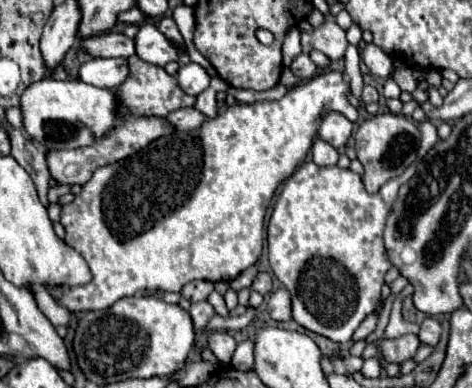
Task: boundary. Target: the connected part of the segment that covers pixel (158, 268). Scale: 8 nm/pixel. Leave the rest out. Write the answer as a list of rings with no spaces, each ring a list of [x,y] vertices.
[[[327,69],[327,71],[319,73],[319,75],[315,75],[313,79],[309,79],[307,83],[289,89],[285,93],[285,97],[279,99],[279,101],[255,101],[255,103],[249,103],[249,105],[237,103],[237,105],[225,109],[215,119],[205,121],[201,127],[197,127],[193,131],[175,131],[171,135],[159,137],[153,143],[149,143],[145,149],[137,151],[135,155],[131,155],[131,157],[127,157],[123,161],[99,167],[93,173],[91,181],[83,185],[81,193],[71,203],[63,205],[63,209],[61,209],[61,225],[65,227],[65,239],[63,241],[69,247],[73,247],[87,261],[93,277],[91,277],[89,283],[77,285],[77,287],[47,285],[49,295],[53,295],[57,299],[57,303],[61,303],[67,311],[79,313],[79,311],[95,311],[95,309],[111,307],[115,301],[119,301],[123,297],[129,297],[129,295],[135,295],[135,293],[139,293],[143,289],[151,289],[151,291],[161,289],[161,291],[179,293],[183,289],[183,285],[187,285],[189,281],[195,281],[195,279],[205,279],[205,281],[213,281],[213,283],[235,279],[241,271],[245,271],[247,267],[257,263],[257,259],[261,257],[261,249],[263,249],[263,219],[265,219],[267,205],[269,205],[271,197],[275,195],[279,183],[285,181],[289,175],[293,175],[293,171],[303,163],[307,151],[313,145],[313,139],[315,139],[317,129],[321,125],[321,119],[327,113],[339,113],[339,115],[347,117],[352,123],[357,122],[359,112],[357,108],[347,101],[347,91],[349,91],[349,81],[347,81],[345,73]]]

